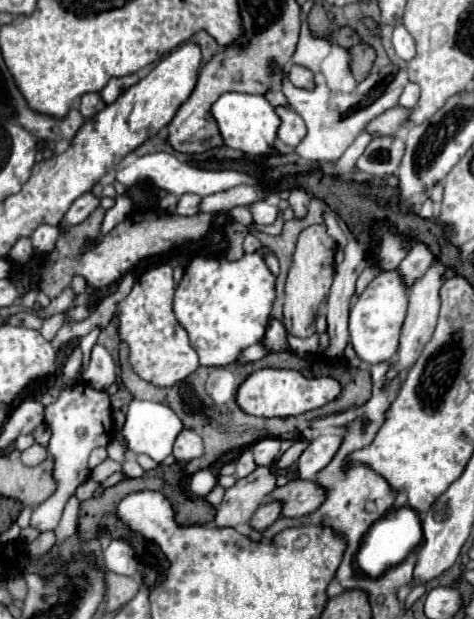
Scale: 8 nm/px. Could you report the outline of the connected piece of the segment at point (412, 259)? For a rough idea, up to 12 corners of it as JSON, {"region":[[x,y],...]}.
{"region":[[414,242],[398,266],[406,286],[434,260],[424,242]]}

